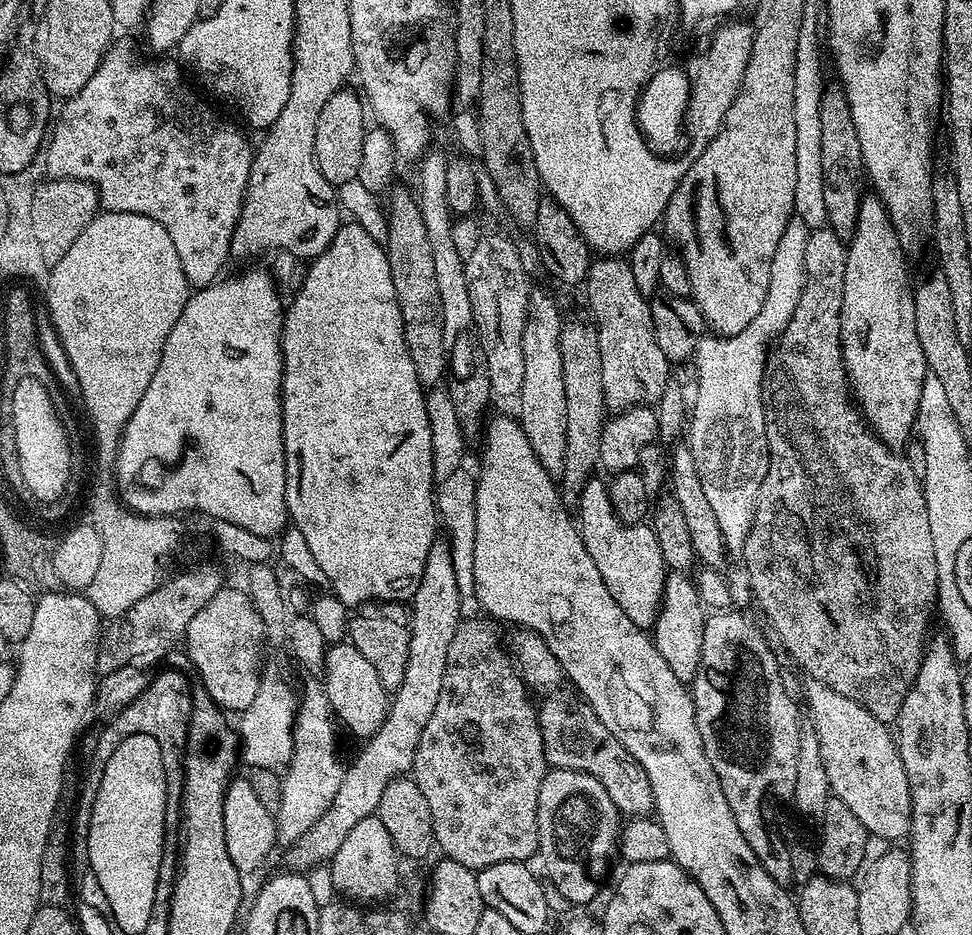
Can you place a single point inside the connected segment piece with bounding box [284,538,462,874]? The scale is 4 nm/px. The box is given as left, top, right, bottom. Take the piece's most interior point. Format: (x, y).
(435, 607)

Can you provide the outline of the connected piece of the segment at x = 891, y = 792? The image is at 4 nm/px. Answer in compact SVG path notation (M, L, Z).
M805 679L803 683L804 700L808 703L806 716L807 719L808 716L812 719L811 731L818 734L824 763L824 778L831 795L837 800L846 802L846 806L850 806L858 822L862 822L862 826L869 834L887 842L903 841L912 826L912 799L906 770L900 757L898 740L893 729L885 721L874 718L874 714L870 714L870 710L866 710L858 702L846 698L846 694L838 694L838 690L830 690L830 686L817 680Z

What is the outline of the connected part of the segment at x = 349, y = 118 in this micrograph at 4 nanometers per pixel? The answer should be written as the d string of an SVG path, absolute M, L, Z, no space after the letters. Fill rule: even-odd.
M350 88L336 91L322 106L315 130L315 158L320 173L333 186L357 179L360 175L364 150L368 146L364 112L367 118L366 106L361 95L350 91Z

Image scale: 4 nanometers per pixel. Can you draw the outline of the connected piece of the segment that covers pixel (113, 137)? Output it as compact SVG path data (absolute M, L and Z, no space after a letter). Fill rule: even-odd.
M113 43L108 52L102 58L98 70L94 70L94 78L78 90L78 94L67 97L60 108L60 113L55 113L54 123L50 128L50 135L46 140L46 151L42 160L48 163L47 175L61 180L85 180L90 182L100 196L100 206L106 212L129 212L130 214L142 214L146 218L154 218L154 222L162 222L166 226L166 234L170 234L170 242L174 242L174 250L178 250L178 262L182 262L182 274L186 274L189 285L199 290L215 284L221 279L224 263L229 263L232 251L230 242L234 234L234 226L240 217L242 202L246 194L246 182L250 178L250 166L252 165L253 145L248 145L248 140L228 120L223 120L208 104L200 101L200 96L192 92L190 85L184 81L185 73L181 65L172 58L156 58L153 64L147 64L140 60L140 56L128 44Z

